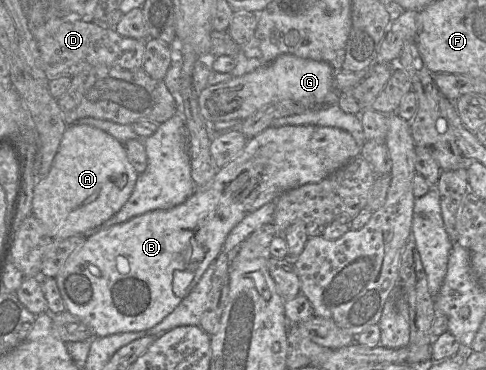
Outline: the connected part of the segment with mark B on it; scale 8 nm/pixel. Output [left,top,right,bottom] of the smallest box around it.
[56,125,361,337]

